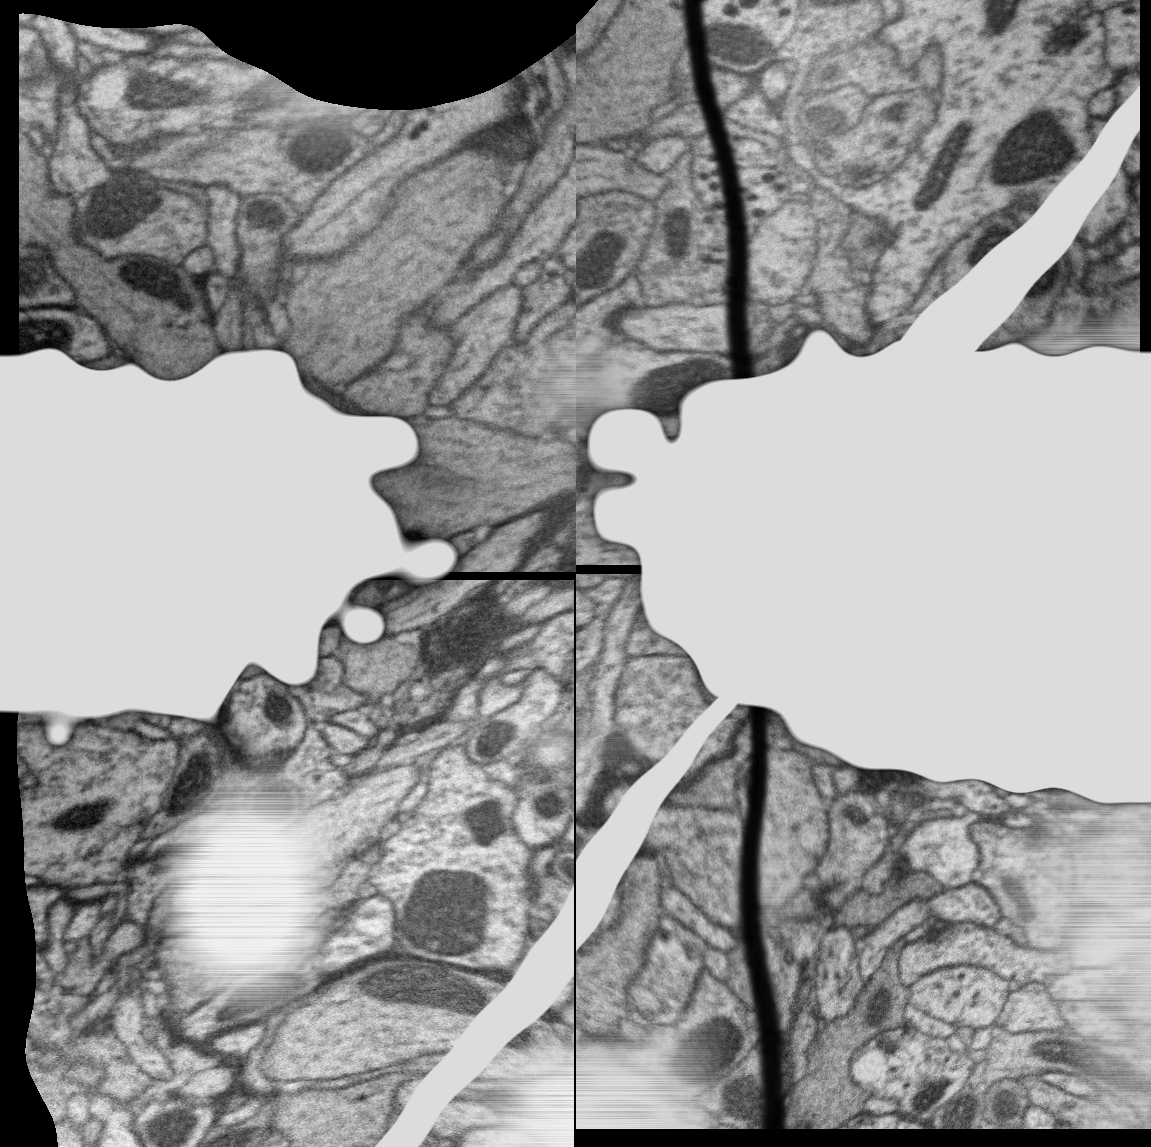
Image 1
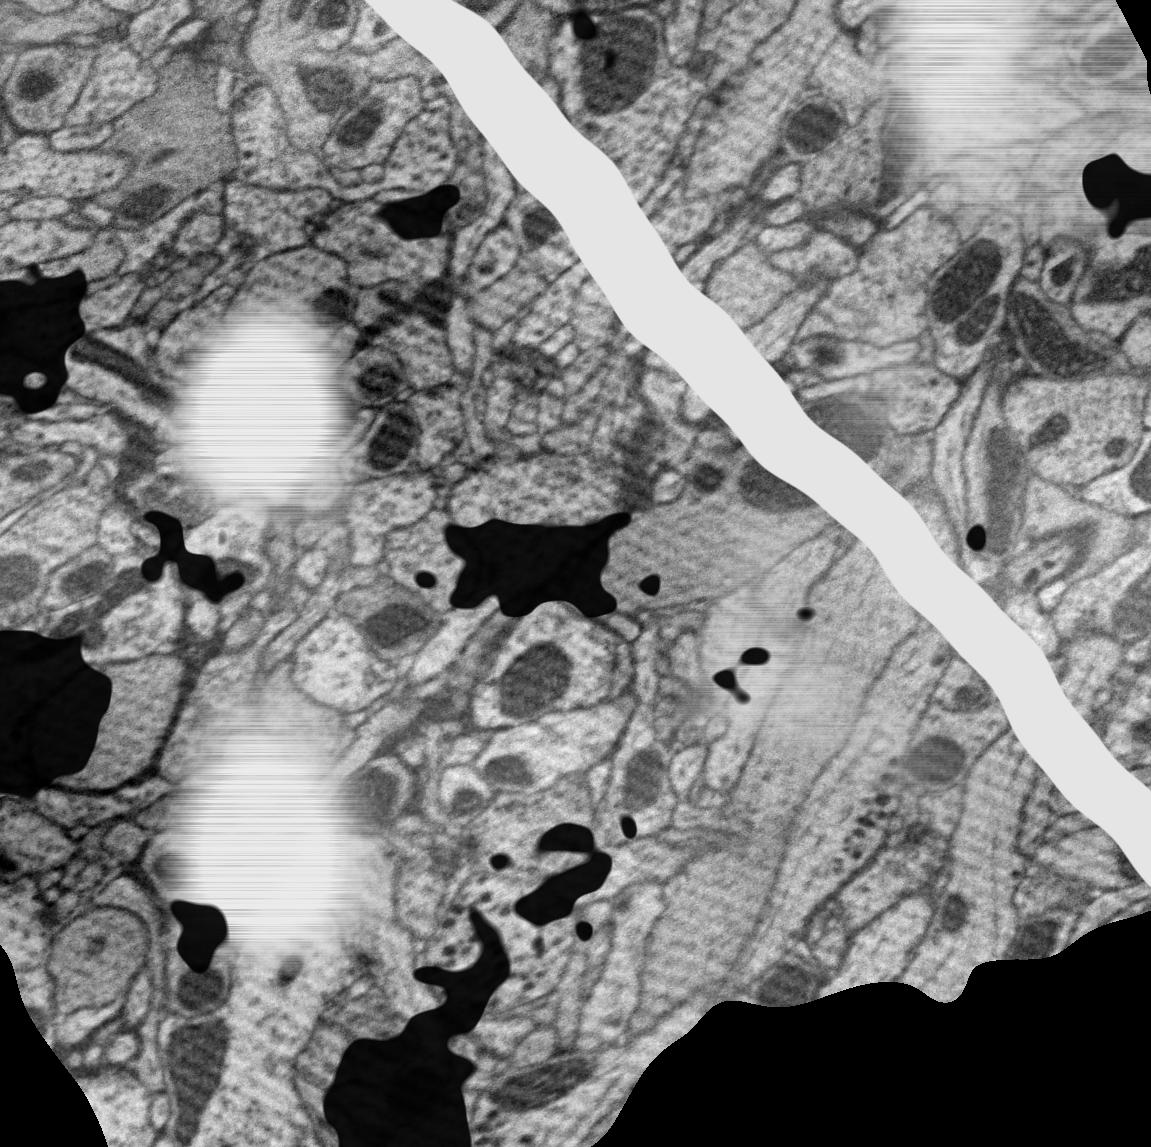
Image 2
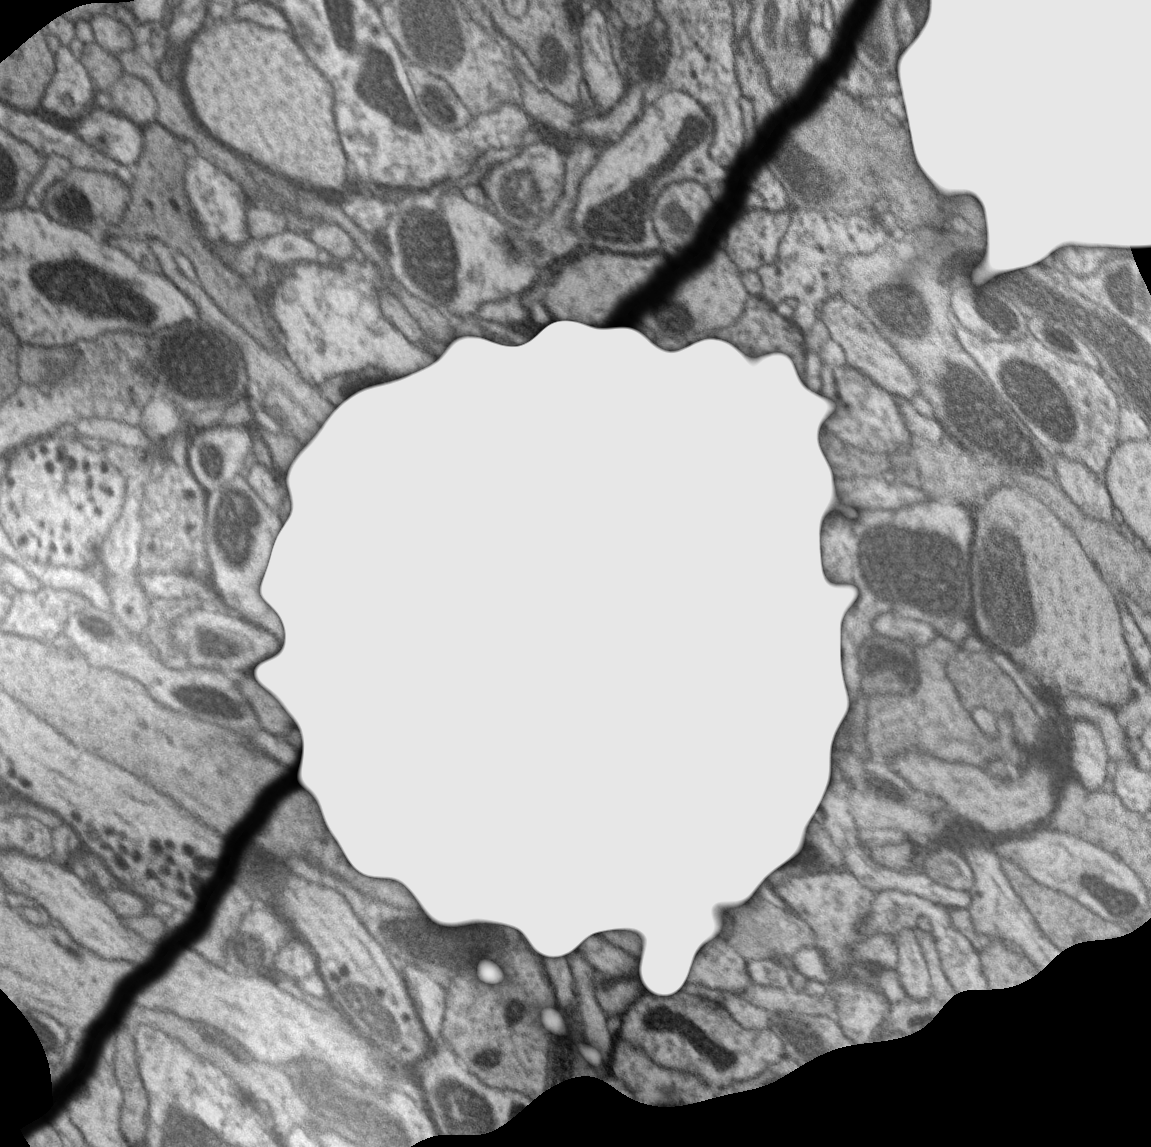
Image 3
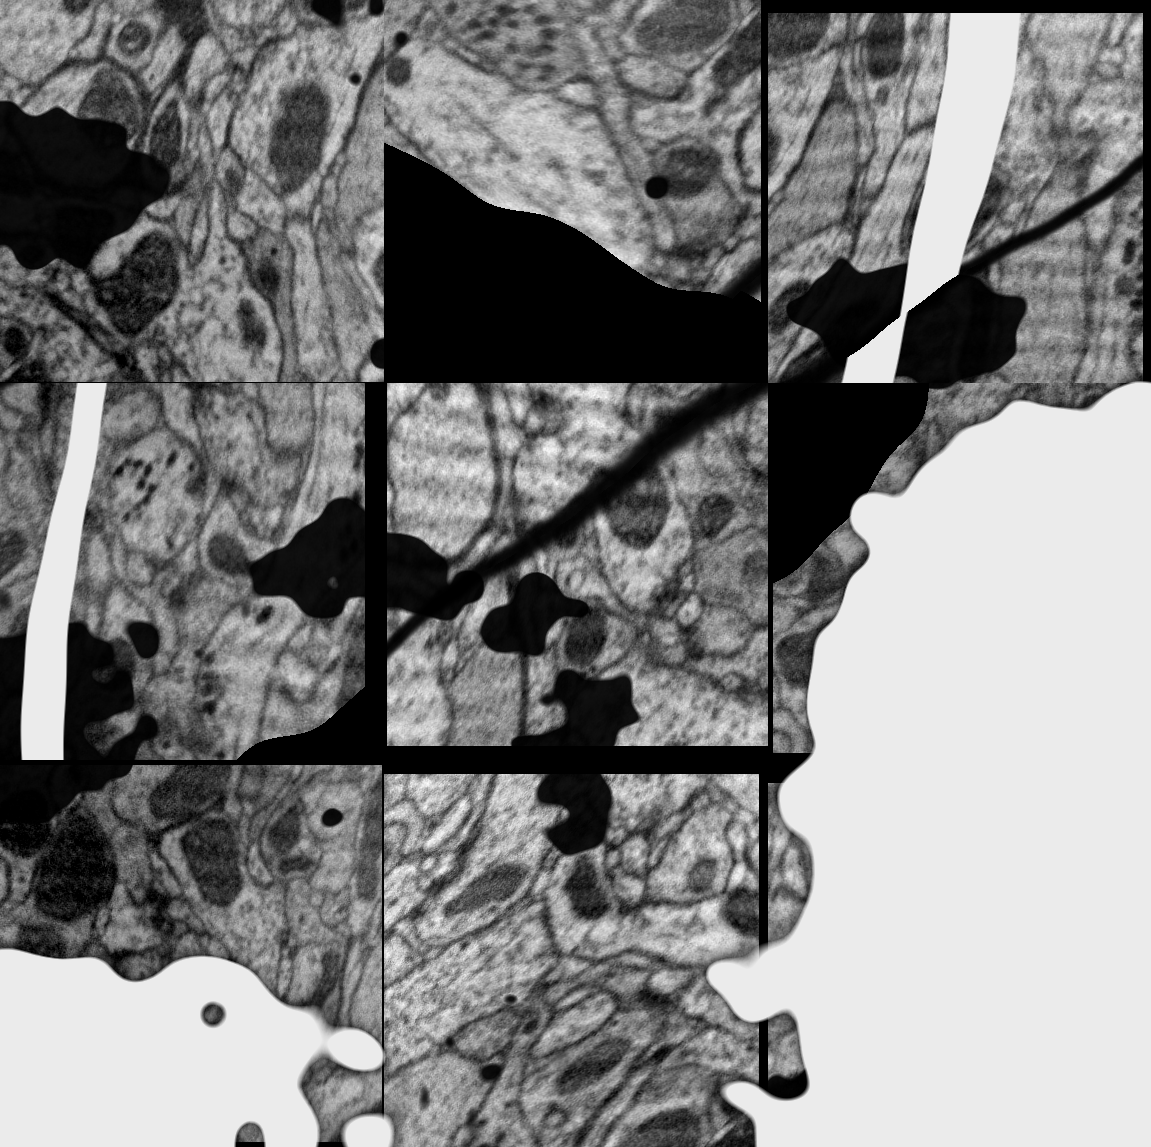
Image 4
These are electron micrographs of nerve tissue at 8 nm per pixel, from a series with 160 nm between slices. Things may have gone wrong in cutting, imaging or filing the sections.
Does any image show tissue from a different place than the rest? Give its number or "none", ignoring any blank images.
none

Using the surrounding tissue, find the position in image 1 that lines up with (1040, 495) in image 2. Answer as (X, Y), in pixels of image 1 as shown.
(170, 368)

